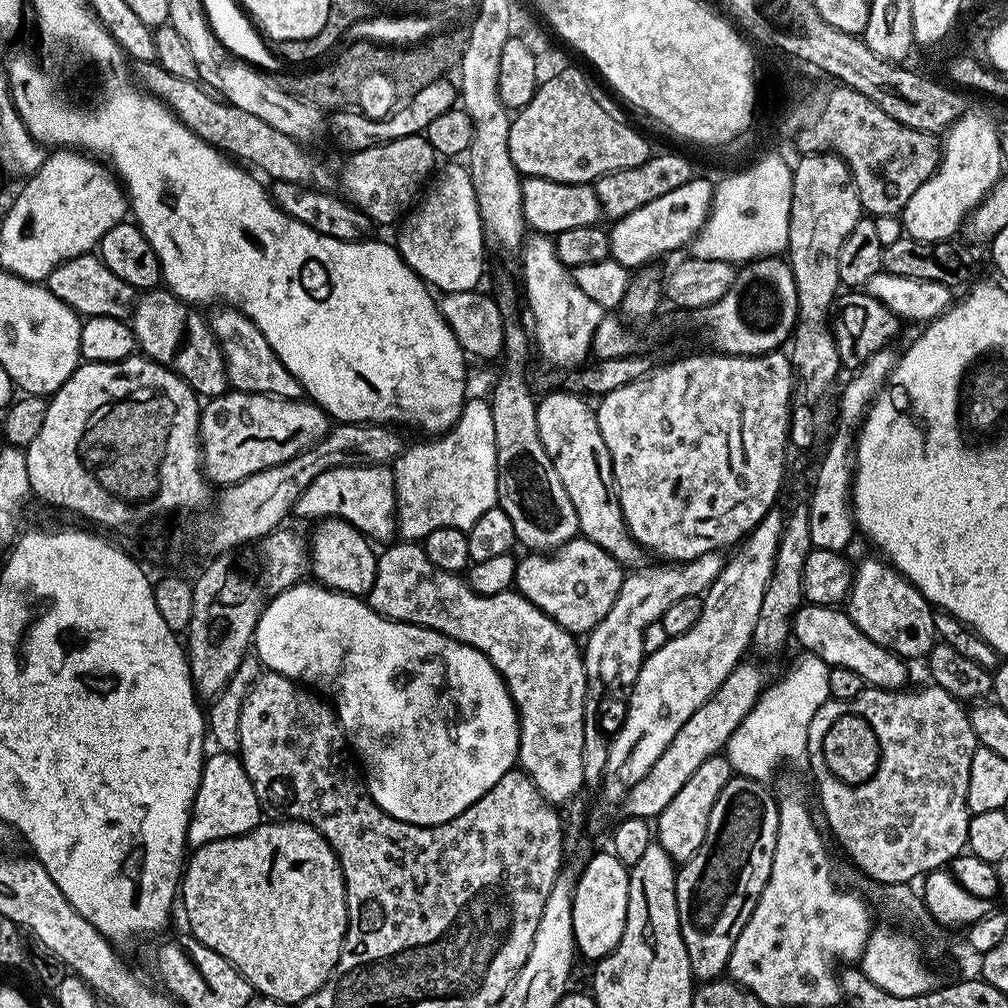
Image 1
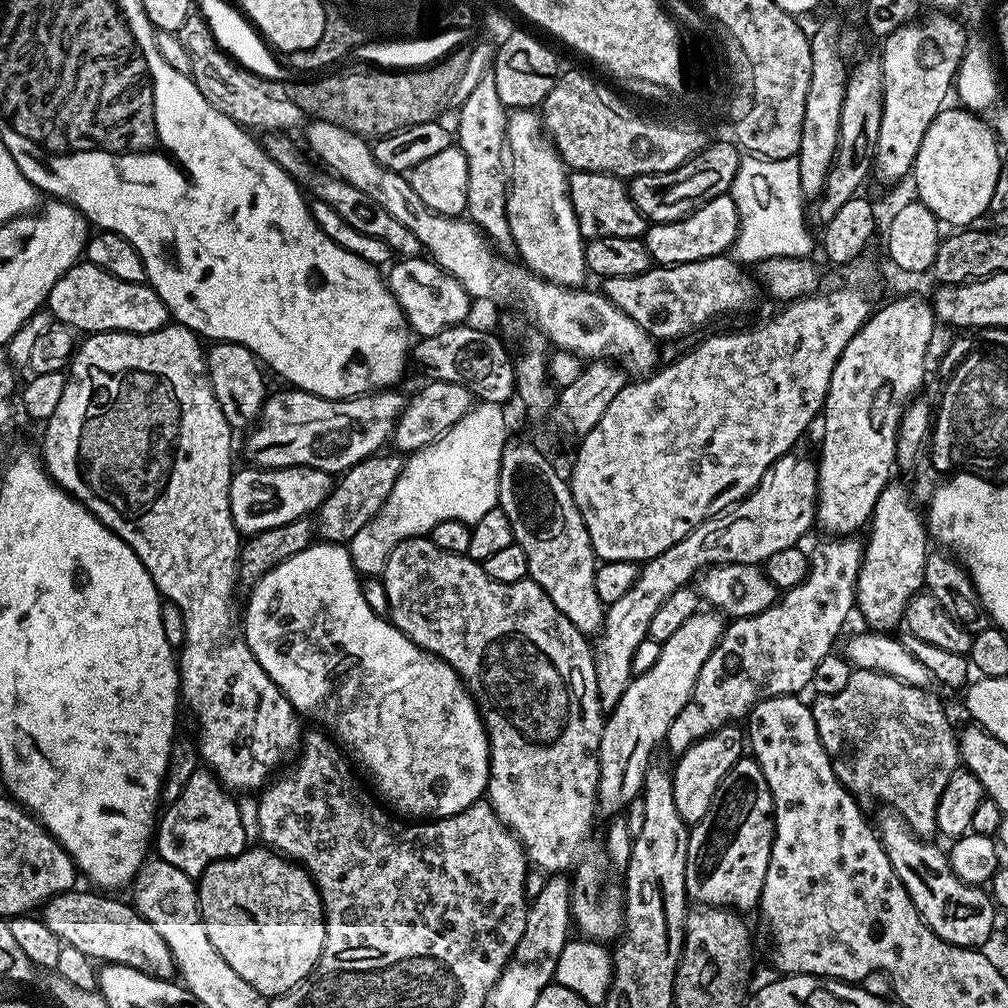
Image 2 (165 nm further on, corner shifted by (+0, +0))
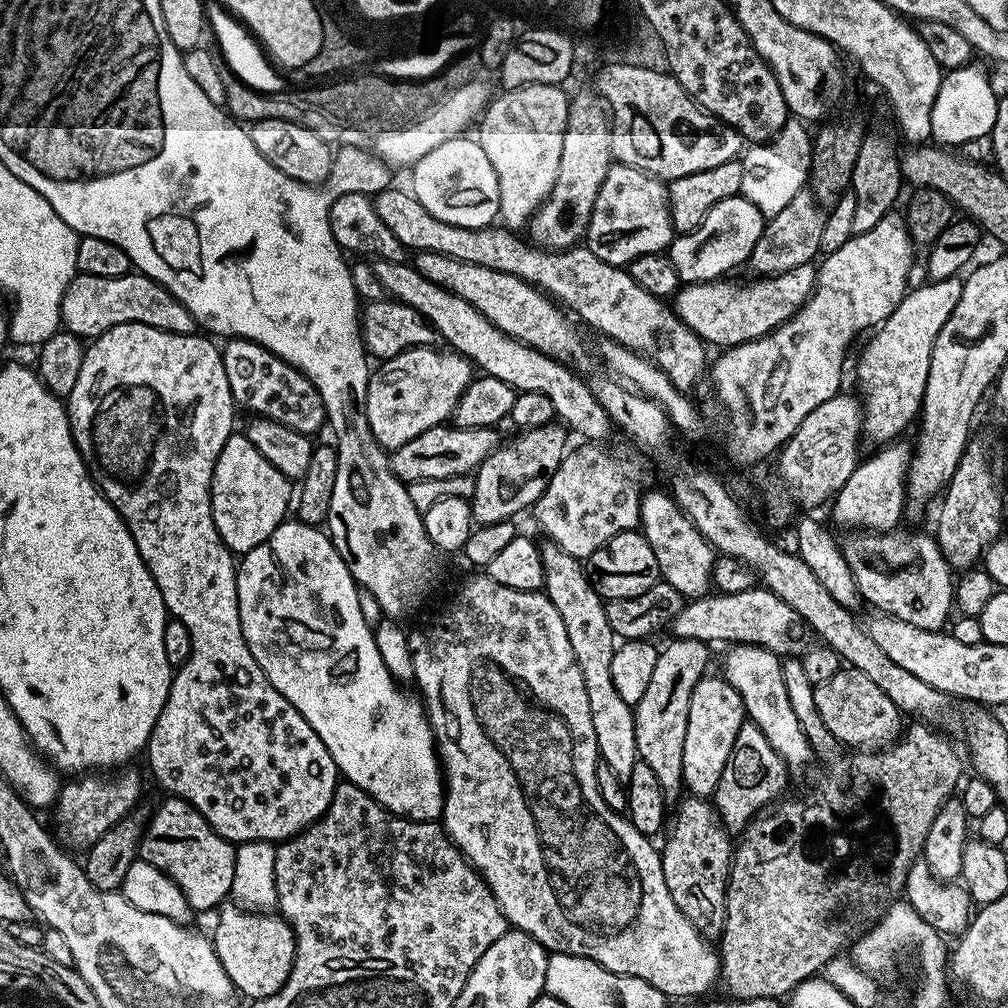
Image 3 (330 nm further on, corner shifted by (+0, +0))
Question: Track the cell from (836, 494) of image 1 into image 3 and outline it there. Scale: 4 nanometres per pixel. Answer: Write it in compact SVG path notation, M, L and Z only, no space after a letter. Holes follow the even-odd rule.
M960 276L942 278L921 285L904 293L898 306L867 337L868 345L856 364L856 380L860 383L859 395L862 397L862 432L873 440L873 445L883 446L899 437L908 423L917 419L920 403L924 400L926 378L930 374L930 354L934 350L934 338L942 326L946 326L946 318L958 306L958 298L962 298L963 279Z

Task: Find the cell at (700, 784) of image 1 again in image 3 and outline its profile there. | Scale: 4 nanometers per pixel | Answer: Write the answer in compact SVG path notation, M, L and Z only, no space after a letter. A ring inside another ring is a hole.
M705 675L704 679L694 686L694 694L690 694L690 718L686 722L686 746L682 746L682 774L684 788L691 795L708 798L713 795L722 778L722 770L726 770L726 762L730 758L730 750L734 746L734 738L738 738L738 730L746 723L744 703L730 686L730 682L719 675Z

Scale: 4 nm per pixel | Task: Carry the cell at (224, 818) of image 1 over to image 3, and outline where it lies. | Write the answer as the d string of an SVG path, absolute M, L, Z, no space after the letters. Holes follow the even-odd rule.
M179 798L164 799L168 800L162 801L160 809L147 821L139 859L169 876L197 913L219 909L232 890L237 845L217 834L194 806Z

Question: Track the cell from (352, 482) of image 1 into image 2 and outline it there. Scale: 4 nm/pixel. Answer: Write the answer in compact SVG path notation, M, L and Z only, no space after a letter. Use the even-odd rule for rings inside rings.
M244 466L241 472L239 469L232 473L230 514L242 534L270 530L315 513L333 487L333 477L317 468Z

